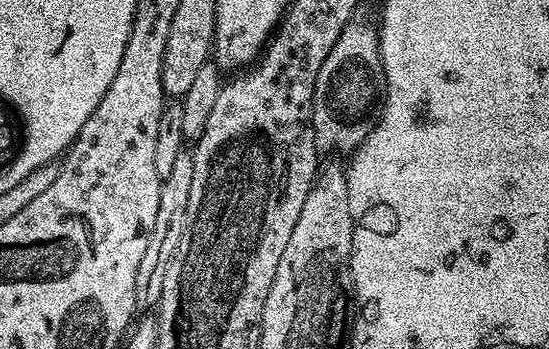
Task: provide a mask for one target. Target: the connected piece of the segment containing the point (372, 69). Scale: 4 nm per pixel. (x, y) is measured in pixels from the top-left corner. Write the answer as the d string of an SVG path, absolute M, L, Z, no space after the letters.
M354 20L343 28L335 48L319 68L313 93L313 138L318 151L342 150L352 155L363 144L381 116L385 100L385 73L379 48L379 30L369 22Z

